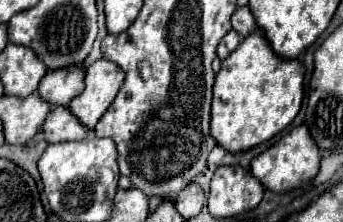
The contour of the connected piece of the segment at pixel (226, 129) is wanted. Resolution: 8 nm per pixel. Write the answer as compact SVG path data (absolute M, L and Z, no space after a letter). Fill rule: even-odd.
M254 30L252 34L248 34L240 42L240 46L226 60L222 60L222 68L216 74L214 100L212 100L212 128L210 128L214 140L228 152L242 152L282 132L300 112L304 100L304 74L306 70L302 62L280 58L272 50L272 46L268 46L268 40L264 38L262 30Z

